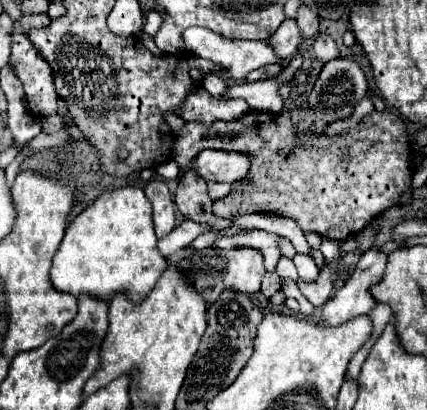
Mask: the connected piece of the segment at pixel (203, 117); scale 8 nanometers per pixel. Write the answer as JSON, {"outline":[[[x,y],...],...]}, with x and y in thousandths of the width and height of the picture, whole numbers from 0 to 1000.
{"outline":[[[473,210],[457,217],[415,266],[429,295],[466,295],[494,305],[499,295],[536,295],[574,280],[583,256],[569,241],[513,244],[489,229]]]}

